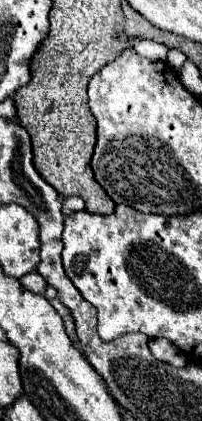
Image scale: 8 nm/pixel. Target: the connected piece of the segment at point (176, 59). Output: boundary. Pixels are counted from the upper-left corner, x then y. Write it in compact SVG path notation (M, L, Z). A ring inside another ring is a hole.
M170 48L170 50L168 50L166 62L168 62L168 66L172 66L176 72L178 72L180 66L184 64L184 60L186 60L186 56L184 56L180 50L176 50L176 48Z

